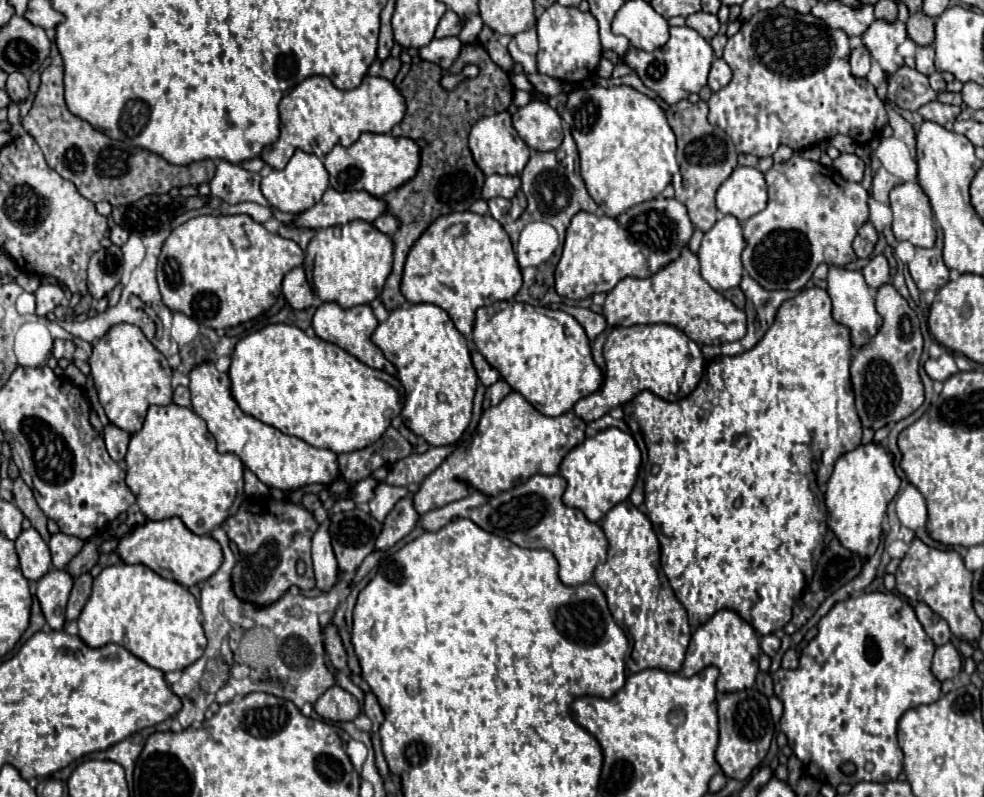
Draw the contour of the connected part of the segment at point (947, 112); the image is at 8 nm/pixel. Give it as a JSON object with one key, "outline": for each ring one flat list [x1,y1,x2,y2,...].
{"outline":[[938,100,934,102,928,102,924,106,918,108,918,114,924,118,924,120,930,120,930,122,936,122,940,126,948,124,948,122,954,122,956,116,958,116,960,108,958,106,952,106,952,104,942,104]]}

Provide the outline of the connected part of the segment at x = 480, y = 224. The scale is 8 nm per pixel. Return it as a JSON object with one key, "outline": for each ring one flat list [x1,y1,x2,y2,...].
{"outline":[[456,212,446,214,444,218,438,218,412,246,406,264,404,264,404,276,402,276,402,294,408,302,420,304,430,302,446,310,454,322,454,326,464,334,472,334,474,326,474,312,480,306,490,306,492,302,500,300,512,300,520,286,522,286,522,272,516,260,516,254,510,244,510,236,504,232,500,222,496,222,490,214,474,214,474,212]]}

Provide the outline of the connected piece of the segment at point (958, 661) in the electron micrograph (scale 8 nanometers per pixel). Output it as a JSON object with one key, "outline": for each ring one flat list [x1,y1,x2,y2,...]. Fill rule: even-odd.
{"outline":[[952,642,938,646,934,654,934,662,932,662,932,674,942,682,942,680,956,678,960,670,962,670,962,656,958,648]]}

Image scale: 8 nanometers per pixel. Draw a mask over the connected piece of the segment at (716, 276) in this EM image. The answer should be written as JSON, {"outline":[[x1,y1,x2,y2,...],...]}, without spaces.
{"outline":[[722,216,702,238,702,246,698,252,700,258,700,274,702,278,716,290,716,292,726,292,730,288,736,288,740,284,742,278,742,262,740,262,740,254,744,250,746,242,742,238,742,224,728,216]]}

